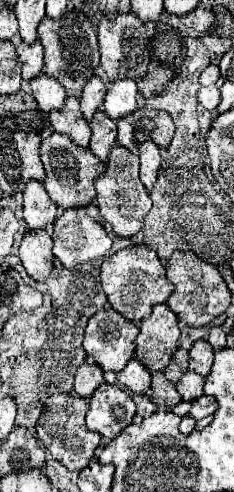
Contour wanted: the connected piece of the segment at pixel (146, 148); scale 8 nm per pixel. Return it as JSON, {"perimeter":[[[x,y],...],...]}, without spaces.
{"perimeter":[[[142,142],[138,150],[140,150],[140,180],[146,186],[146,190],[152,190],[160,168],[160,148],[154,142]]]}

